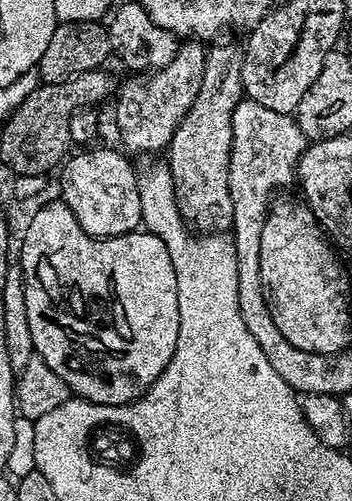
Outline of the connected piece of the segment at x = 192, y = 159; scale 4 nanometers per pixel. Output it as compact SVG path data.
M216 46L206 53L199 96L195 96L195 104L191 104L187 116L183 116L179 128L175 128L173 139L167 147L167 165L175 188L177 207L194 227L205 226L201 228L225 228L233 221L229 153L233 139L233 113L243 100L242 51L233 46Z

